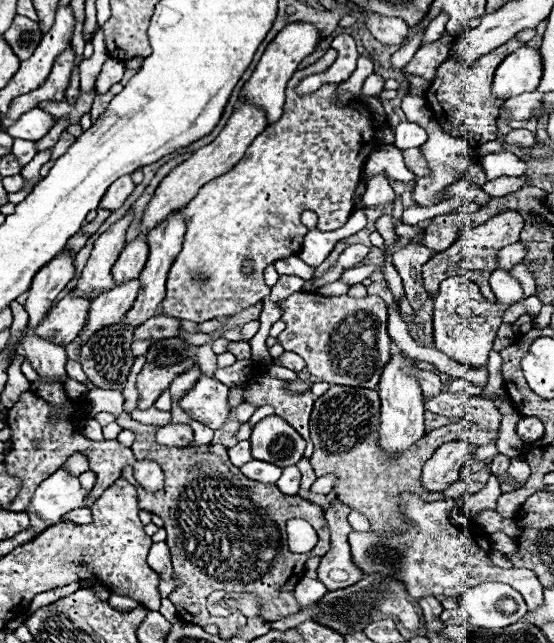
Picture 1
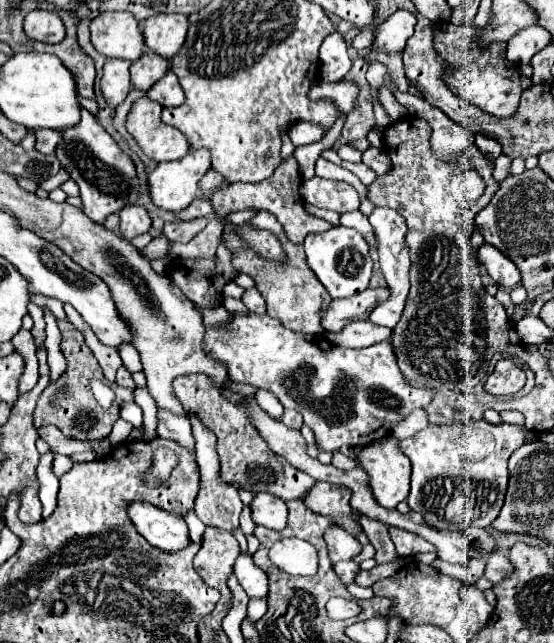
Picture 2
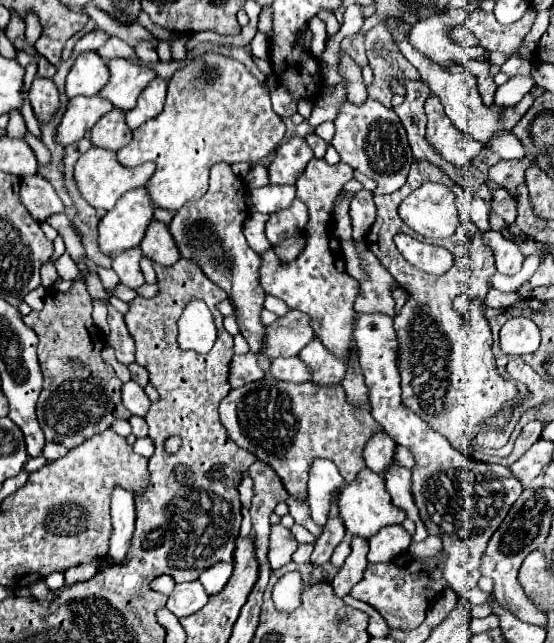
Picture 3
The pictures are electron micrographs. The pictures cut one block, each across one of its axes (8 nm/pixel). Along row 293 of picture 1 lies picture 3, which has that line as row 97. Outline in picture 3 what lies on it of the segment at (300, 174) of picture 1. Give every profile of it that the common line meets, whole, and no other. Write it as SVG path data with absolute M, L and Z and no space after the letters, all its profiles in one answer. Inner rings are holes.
M206 52L204 56L194 56L190 64L184 64L182 68L176 70L172 80L168 82L168 96L164 110L156 118L144 122L140 128L134 130L132 142L120 148L118 160L124 166L138 166L148 160L154 160L156 172L146 186L150 198L156 206L176 212L186 202L200 200L206 194L208 172L212 164L216 162L258 164L276 150L284 134L286 126L282 118L272 110L268 88L260 84L260 80L242 62L224 54Z

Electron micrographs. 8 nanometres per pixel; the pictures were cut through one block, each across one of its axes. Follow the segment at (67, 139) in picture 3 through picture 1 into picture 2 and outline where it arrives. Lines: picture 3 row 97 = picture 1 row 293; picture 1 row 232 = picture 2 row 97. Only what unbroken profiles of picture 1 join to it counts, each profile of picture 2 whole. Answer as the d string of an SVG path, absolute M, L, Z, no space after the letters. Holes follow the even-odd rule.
M108 60L104 64L104 74L102 74L102 96L110 108L116 108L118 104L124 102L126 94L130 92L130 62L128 60Z

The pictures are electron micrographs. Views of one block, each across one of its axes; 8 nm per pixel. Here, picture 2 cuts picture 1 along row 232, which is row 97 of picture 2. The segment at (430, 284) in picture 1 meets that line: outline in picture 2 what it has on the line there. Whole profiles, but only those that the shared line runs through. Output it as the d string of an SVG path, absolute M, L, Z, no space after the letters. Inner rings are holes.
M452 22L434 26L434 48L454 68L454 72L446 78L446 84L456 96L478 106L482 112L498 118L512 118L518 110L518 102L522 96L520 66L506 60L506 44L492 44L488 48L480 48L476 42L476 34L476 28L454 26Z

